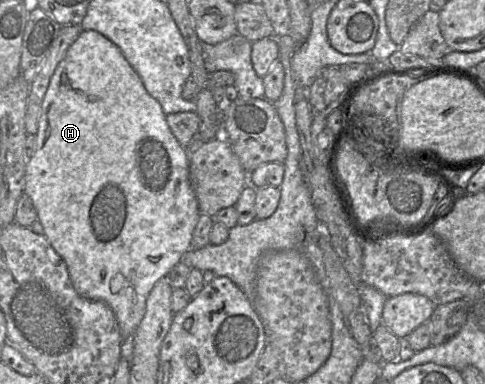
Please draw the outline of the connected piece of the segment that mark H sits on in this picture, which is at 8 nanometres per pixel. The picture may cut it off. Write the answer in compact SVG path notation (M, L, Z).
M83 30L79 34L50 79L41 105L35 151L26 165L23 192L30 197L36 209L37 220L41 222L44 236L64 260L76 292L84 298L106 303L115 315L122 339L131 339L145 315L146 300L154 285L167 276L182 255L190 249L192 233L198 223L200 211L190 182L187 150L172 134L160 104L148 94L121 50L97 31Z

